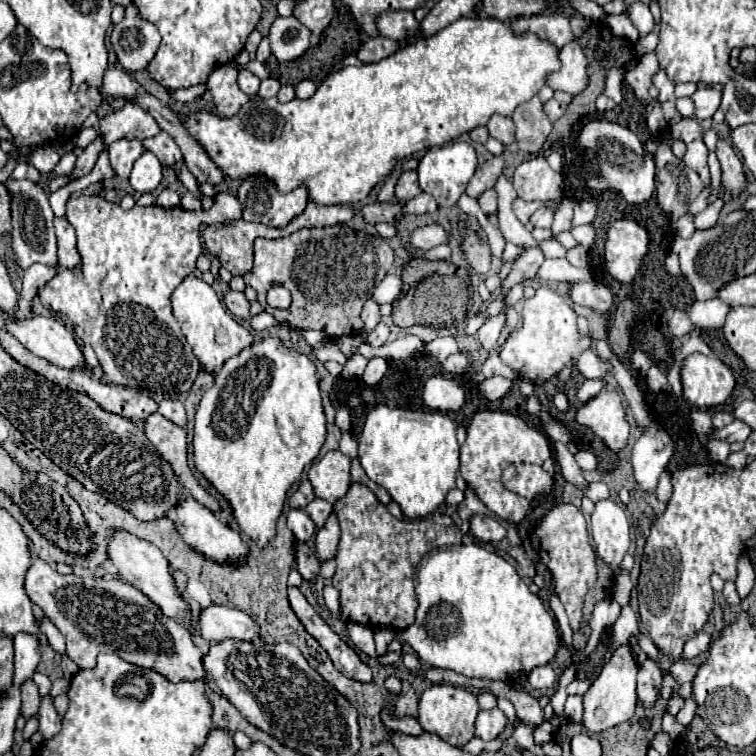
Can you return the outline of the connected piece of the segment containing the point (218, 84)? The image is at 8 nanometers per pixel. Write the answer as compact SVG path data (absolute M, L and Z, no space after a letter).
M225 64L215 68L207 82L207 90L213 96L213 104L223 118L235 116L241 110L241 106L249 100L249 96L239 90L235 80L237 80L237 68Z

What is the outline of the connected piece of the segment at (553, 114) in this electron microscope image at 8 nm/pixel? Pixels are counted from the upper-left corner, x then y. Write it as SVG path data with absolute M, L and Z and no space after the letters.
M553 98L553 100L549 100L549 102L545 102L543 106L545 106L545 114L549 116L549 120L551 120L551 122L559 120L559 118L565 114L565 110L567 110L567 104L557 102L555 98Z

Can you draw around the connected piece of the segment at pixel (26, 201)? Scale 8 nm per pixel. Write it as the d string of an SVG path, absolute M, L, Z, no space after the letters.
M7 180L7 188L11 194L11 210L13 210L13 254L15 262L27 270L27 266L39 262L45 266L57 268L57 236L53 228L53 210L49 206L49 196L45 190L31 180Z

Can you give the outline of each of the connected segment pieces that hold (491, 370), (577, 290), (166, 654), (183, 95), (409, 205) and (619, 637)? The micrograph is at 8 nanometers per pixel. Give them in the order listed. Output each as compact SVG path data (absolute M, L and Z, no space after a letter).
M491 352L489 358L485 360L485 364L481 366L481 372L487 376L487 378L493 378L493 376L503 376L503 378L509 378L509 380L515 380L517 378L517 372L513 372L509 366L505 366L501 362L501 358L497 356L497 352Z
M593 282L571 284L569 296L571 296L571 300L575 304L593 308L593 310L597 310L601 314L607 314L611 310L611 306L613 306L613 294L603 284L593 284Z
M33 556L25 574L25 592L45 616L59 628L67 640L67 656L79 668L93 668L101 652L119 654L119 658L155 670L169 682L209 682L203 670L203 652L193 644L189 630L167 618L141 590L119 580L91 576L61 576L45 560Z
M201 84L201 86L193 86L193 88L187 88L187 90L169 90L169 96L171 96L171 100L175 100L175 102L191 102L197 94L203 94L205 92L205 86Z
M421 192L412 200L408 201L402 206L401 214L399 214L397 218L397 222L403 219L404 216L408 214L425 214L425 213L433 213L438 209L438 205L435 199L425 193Z
M625 604L625 606L621 608L621 616L617 618L617 622L615 622L615 624L611 626L611 630L609 630L609 634L613 636L613 646L619 648L619 646L627 644L627 642L629 642L629 636L633 636L637 630L639 630L637 616L635 616L635 612L631 610L631 606Z

